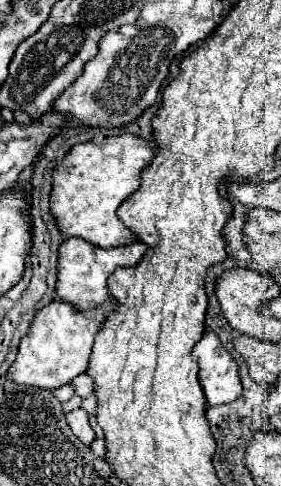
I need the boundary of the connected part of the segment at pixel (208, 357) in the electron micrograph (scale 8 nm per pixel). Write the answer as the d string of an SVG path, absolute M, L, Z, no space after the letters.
M214 331L202 335L194 345L194 355L198 357L198 377L208 405L224 405L242 395L238 363L232 359L230 351L224 349Z

